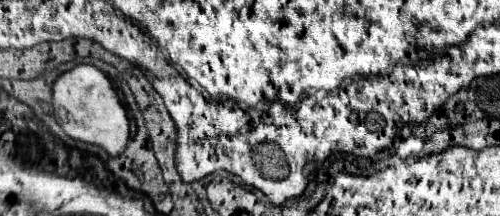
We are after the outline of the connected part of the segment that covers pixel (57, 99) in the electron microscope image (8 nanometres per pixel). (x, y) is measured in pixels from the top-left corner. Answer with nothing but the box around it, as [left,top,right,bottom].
[52,65,130,157]

